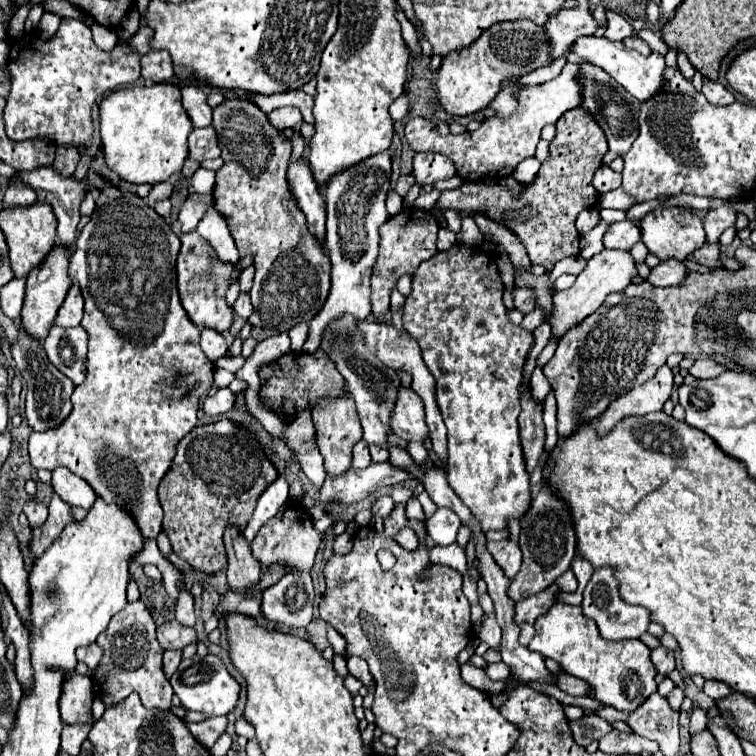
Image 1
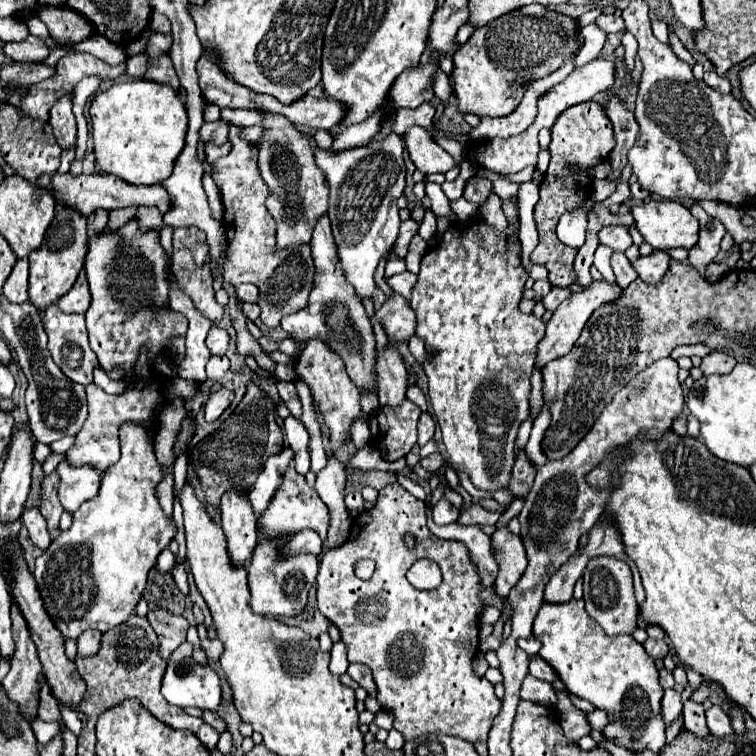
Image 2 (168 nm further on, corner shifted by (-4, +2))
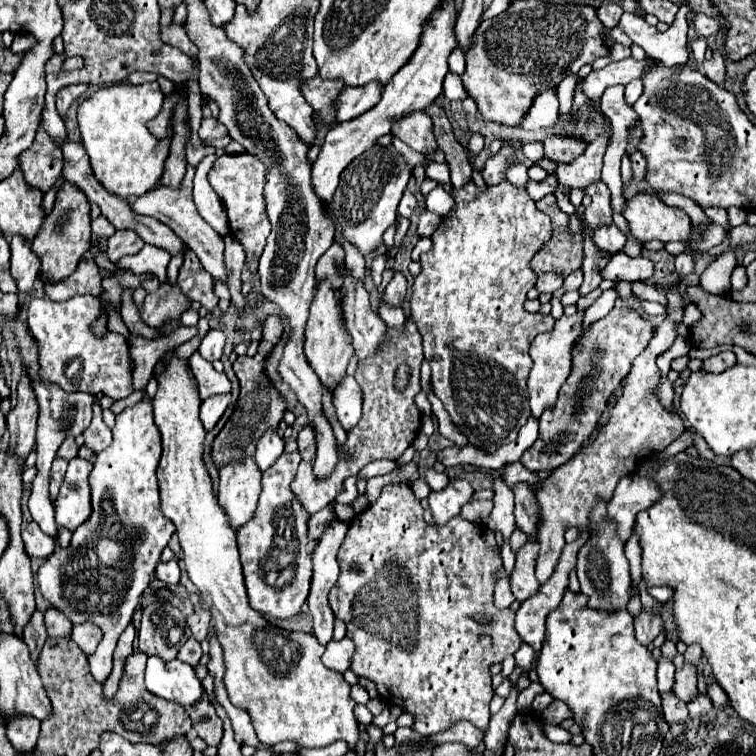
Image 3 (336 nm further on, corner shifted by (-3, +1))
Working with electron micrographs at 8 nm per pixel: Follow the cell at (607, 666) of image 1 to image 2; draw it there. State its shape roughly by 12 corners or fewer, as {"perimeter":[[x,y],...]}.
{"perimeter":[[582,600],[542,604],[540,656],[608,712],[618,746],[660,752],[664,690]]}

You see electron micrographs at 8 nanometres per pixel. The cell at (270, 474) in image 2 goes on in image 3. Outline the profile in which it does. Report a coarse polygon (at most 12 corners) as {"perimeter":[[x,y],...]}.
{"perimeter":[[267,429],[255,449],[259,469],[271,467],[283,453],[283,439]]}

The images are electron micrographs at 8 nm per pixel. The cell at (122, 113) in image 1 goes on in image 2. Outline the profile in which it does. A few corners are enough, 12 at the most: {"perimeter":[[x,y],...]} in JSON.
{"perimeter":[[118,82],[90,106],[94,154],[164,182],[186,144],[168,84]]}

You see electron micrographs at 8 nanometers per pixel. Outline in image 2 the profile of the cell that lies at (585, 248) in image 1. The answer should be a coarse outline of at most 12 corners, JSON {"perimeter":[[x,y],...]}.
{"perimeter":[[604,246],[596,248],[594,266],[608,282],[614,280],[610,256],[614,250]]}

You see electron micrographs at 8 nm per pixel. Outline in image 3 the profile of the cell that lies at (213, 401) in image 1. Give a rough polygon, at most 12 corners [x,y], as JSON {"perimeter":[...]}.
{"perimeter":[[213,395],[201,403],[201,421],[211,431],[231,395]]}

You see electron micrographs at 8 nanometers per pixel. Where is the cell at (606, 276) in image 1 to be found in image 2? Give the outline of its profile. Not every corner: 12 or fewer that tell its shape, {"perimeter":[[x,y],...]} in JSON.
{"perimeter":[[592,282],[556,308],[536,364],[568,354],[598,306],[622,292]]}

